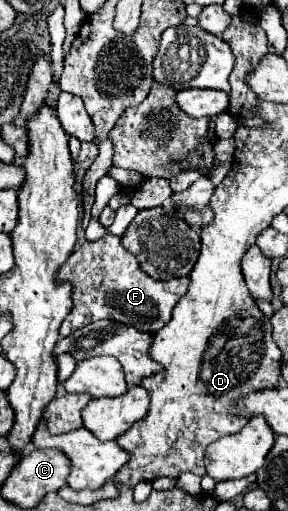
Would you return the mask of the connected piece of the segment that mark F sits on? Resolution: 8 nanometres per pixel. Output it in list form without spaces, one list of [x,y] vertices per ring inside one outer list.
[[[105,236],[95,242],[85,242],[63,264],[59,278],[73,284],[75,298],[75,306],[61,326],[61,336],[67,336],[101,318],[131,324],[143,332],[157,332],[157,328],[163,328],[171,320],[177,300],[189,288],[189,278],[173,278],[163,282],[143,274],[139,260],[125,250],[119,236]]]

